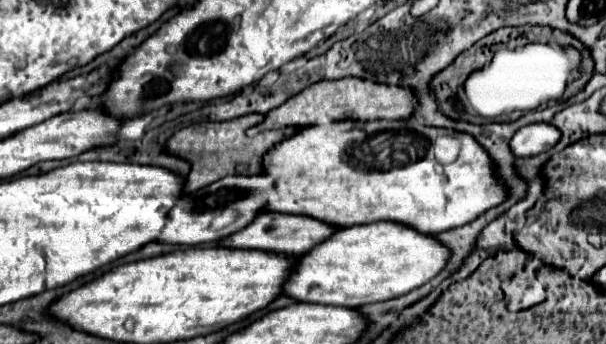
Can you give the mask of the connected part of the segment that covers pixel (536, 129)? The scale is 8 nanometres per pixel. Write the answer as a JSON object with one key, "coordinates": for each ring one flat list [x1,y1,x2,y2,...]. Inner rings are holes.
{"coordinates":[[534,123,516,131,510,143,514,157,534,157,550,151,560,139,560,131,550,123]]}

